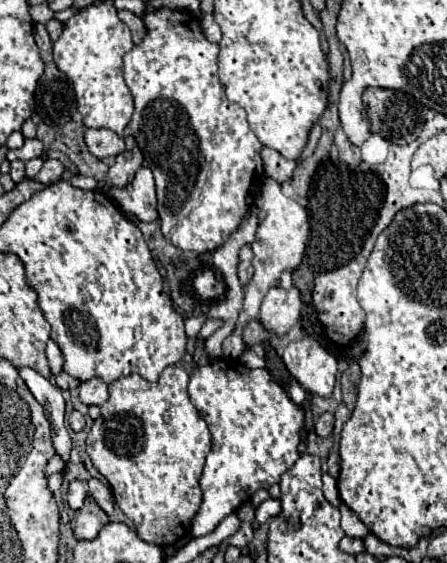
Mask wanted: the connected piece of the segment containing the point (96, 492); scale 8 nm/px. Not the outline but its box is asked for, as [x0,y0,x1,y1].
[89,479,113,515]

